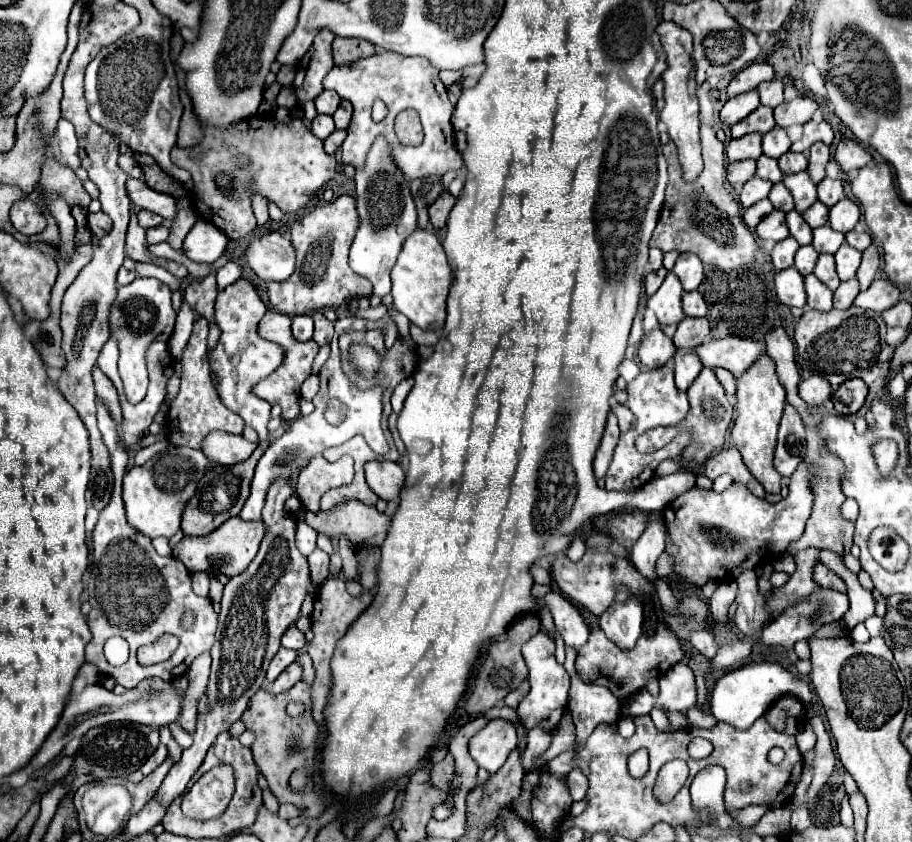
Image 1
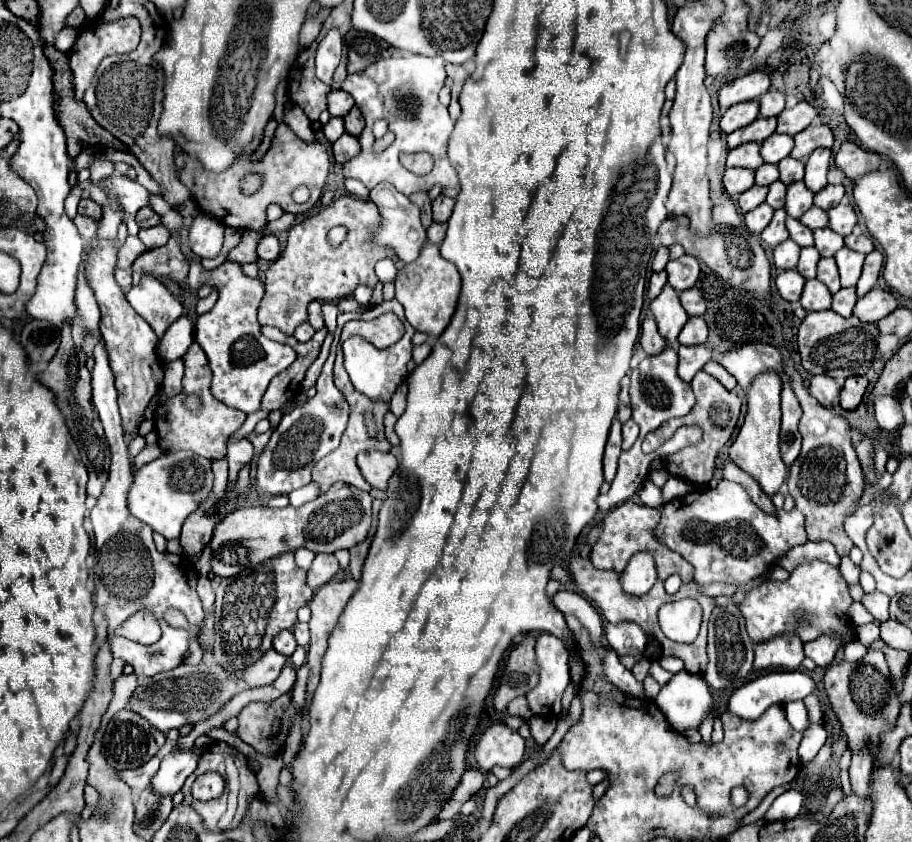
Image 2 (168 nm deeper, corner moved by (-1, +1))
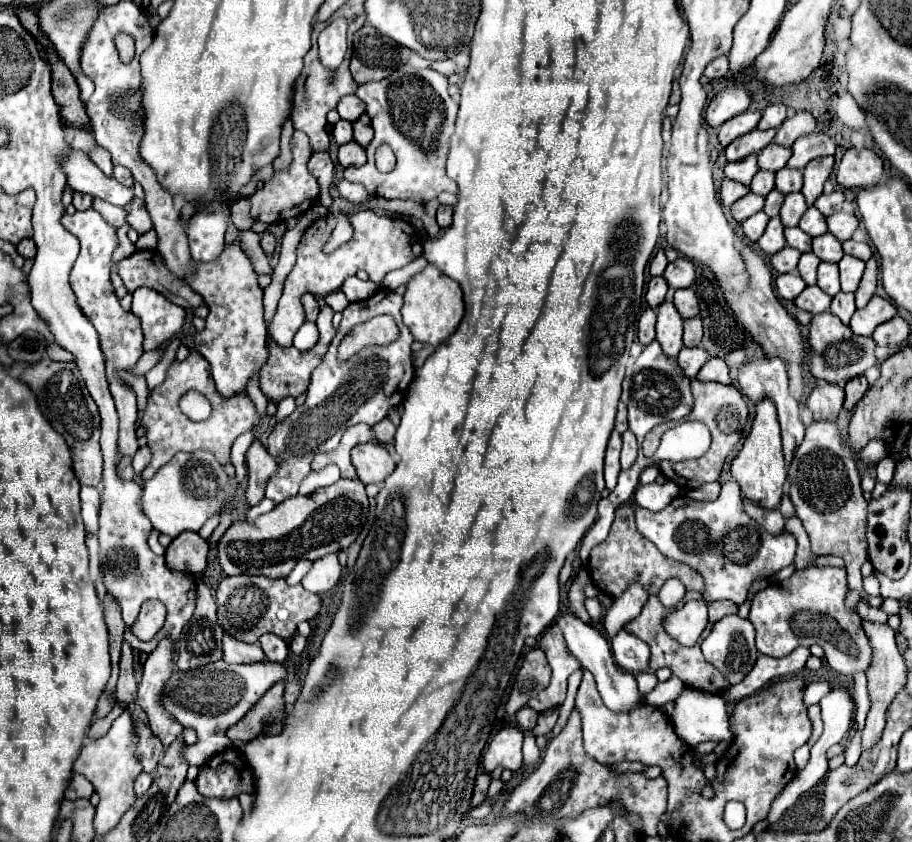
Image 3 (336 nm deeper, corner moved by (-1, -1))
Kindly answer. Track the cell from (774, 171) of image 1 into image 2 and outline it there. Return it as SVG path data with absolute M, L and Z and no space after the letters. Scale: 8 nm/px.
M762 164L756 170L756 184L758 186L770 186L778 180L778 166L776 164Z

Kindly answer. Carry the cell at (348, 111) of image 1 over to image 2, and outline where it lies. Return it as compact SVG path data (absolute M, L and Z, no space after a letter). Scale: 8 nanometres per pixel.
M354 106L354 110L350 110L350 114L344 116L344 128L346 128L348 134L358 136L358 134L362 132L362 126L364 126L364 122L362 122L362 114L360 114L358 106Z

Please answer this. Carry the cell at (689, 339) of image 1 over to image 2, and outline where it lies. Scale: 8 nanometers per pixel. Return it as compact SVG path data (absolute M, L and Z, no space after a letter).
M694 316L694 318L688 318L688 322L684 324L684 328L678 336L678 342L684 346L698 346L698 344L704 344L706 338L708 338L708 326L706 326L704 318Z

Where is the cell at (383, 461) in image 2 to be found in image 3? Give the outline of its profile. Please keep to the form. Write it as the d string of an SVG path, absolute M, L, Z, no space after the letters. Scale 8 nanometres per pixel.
M374 442L354 446L352 464L364 484L382 482L396 468L396 462L390 458L388 450Z

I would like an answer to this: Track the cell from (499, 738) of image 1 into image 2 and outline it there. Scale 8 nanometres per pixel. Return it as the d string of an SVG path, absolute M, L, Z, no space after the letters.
M496 722L478 738L474 758L482 772L492 770L494 766L514 768L524 758L524 738L506 724Z

